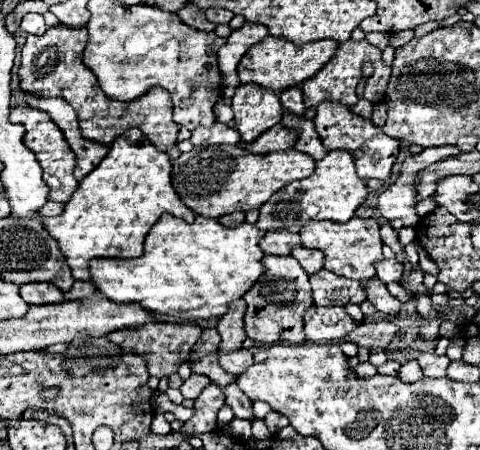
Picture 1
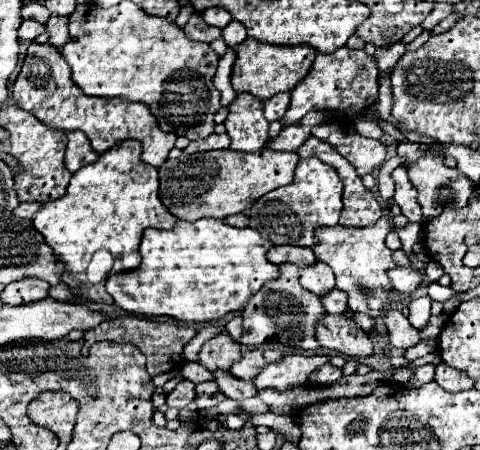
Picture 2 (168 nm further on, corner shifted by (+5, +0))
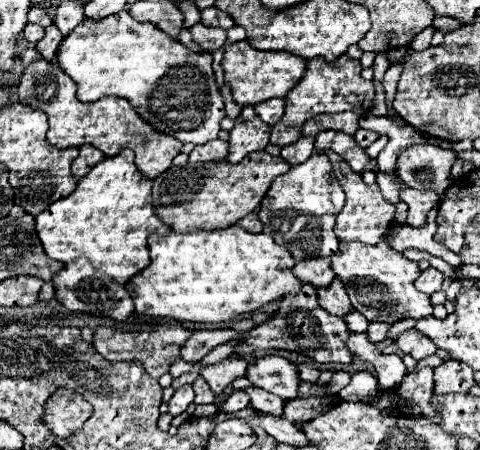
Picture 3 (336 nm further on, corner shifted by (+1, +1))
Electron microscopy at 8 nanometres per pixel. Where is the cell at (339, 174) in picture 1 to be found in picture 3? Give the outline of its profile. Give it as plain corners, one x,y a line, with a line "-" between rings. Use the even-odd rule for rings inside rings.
315,152
303,164
291,166
291,170
273,180
261,206
259,218
263,222
263,232
269,234
277,244
285,246
295,262
305,258
325,258
337,254
339,240
333,232
335,218
345,204
345,192
333,176
331,162
327,154

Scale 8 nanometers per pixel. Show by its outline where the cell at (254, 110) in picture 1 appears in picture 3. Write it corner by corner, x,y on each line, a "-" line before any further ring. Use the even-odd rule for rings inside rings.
245,106
241,116
235,120
235,128
229,134
227,162
237,164
255,150
265,150
269,144
271,126
265,124
251,106

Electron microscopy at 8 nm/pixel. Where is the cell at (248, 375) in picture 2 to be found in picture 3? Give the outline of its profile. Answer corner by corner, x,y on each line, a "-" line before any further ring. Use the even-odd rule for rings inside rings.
281,356
259,358
257,364
253,364
247,370
247,378
255,386
259,386
271,394
277,394
283,400
297,398
297,390
301,384
297,366

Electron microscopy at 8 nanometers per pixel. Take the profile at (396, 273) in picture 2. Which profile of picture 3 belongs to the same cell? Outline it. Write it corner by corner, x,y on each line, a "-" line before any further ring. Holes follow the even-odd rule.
427,268
425,272
421,272
421,276
415,280
415,286
425,292
425,294
433,294
437,290
441,290
443,284
443,274
435,268

